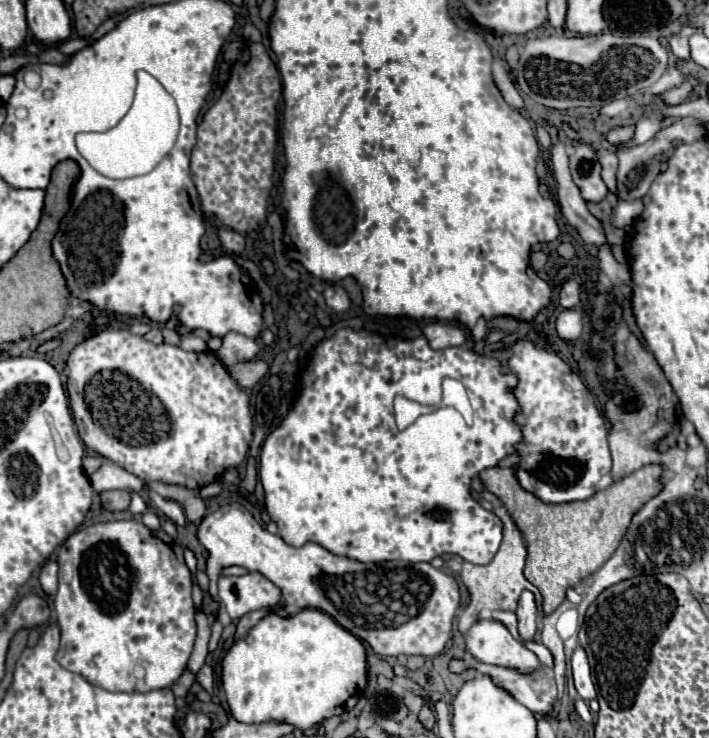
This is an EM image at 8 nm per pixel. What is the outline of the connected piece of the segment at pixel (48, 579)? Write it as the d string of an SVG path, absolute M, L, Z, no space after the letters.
M49 560L43 568L41 568L41 574L39 574L39 582L41 582L41 588L47 596L53 596L55 590L57 590L57 562L55 560Z

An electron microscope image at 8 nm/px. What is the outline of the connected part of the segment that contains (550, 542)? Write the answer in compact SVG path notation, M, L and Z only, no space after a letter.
M653 464L643 466L611 484L607 490L593 494L589 500L559 506L543 504L533 494L521 490L515 478L515 468L487 468L479 474L483 486L501 500L527 542L527 566L523 568L523 576L539 588L543 596L543 614L551 614L565 600L567 588L577 586L607 562L625 534L631 516L641 508L641 496L645 504L649 498L659 494L661 470L661 466Z

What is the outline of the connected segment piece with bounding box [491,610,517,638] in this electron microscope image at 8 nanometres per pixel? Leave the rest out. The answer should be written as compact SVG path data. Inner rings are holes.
M491 612L491 618L495 618L497 622L503 622L503 626L507 626L507 630L513 634L513 638L517 638L517 616L513 612Z

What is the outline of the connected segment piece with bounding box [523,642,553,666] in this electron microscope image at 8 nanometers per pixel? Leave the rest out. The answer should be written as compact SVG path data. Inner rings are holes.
M523 642L531 652L535 652L537 654L537 658L541 660L541 664L545 664L545 666L553 666L553 656L551 656L551 652L543 646L543 644L537 644L537 642Z

